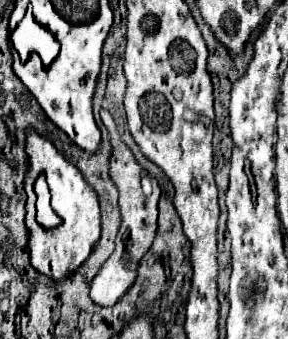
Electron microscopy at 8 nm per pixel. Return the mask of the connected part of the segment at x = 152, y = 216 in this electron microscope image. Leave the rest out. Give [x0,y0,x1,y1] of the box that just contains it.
[90,109,160,309]

